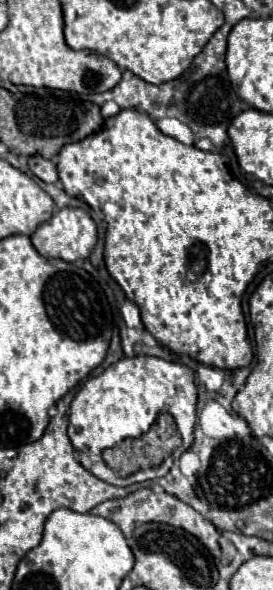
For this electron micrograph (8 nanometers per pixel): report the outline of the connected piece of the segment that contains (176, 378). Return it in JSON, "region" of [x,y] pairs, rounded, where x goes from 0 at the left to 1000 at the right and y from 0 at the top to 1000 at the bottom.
{"region":[[[454,605],[425,619],[403,619],[381,632],[330,639],[271,680],[256,683],[256,717],[249,737],[278,761],[286,781],[337,798],[352,808],[403,822],[462,825],[495,819],[601,808],[634,790],[634,778],[615,775],[575,792],[505,798],[462,810],[432,808],[374,778],[388,758],[447,751],[462,741],[513,741],[549,727],[564,710],[586,700],[623,700],[652,720],[652,731],[689,761],[711,747],[711,717],[718,717],[718,680],[725,663],[711,649],[711,629],[681,619],[601,612],[579,605]]]}

